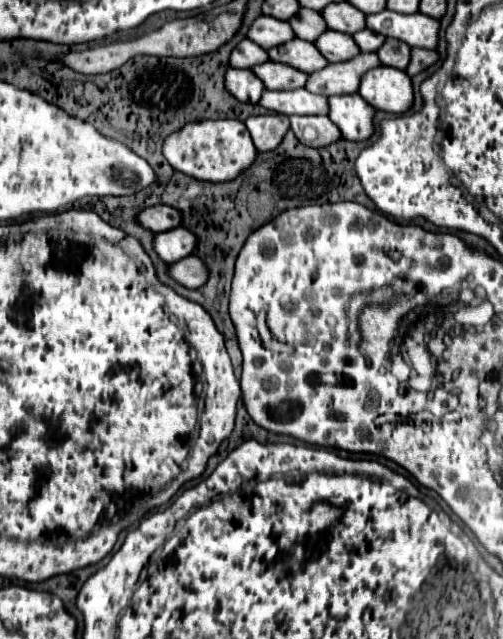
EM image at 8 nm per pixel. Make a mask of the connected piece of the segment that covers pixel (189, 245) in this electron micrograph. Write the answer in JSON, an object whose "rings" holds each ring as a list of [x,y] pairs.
{"rings":[[[181,226],[153,236],[153,250],[165,264],[173,264],[183,256],[189,256],[193,248],[195,248],[195,236],[191,236],[191,232],[187,232],[187,228],[183,230]]]}

